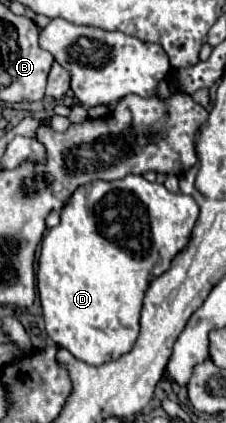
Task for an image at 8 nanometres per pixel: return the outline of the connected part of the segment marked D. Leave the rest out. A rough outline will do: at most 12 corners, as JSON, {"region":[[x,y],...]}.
{"region":[[141,175],[81,185],[41,241],[47,335],[131,351],[199,207]]}

